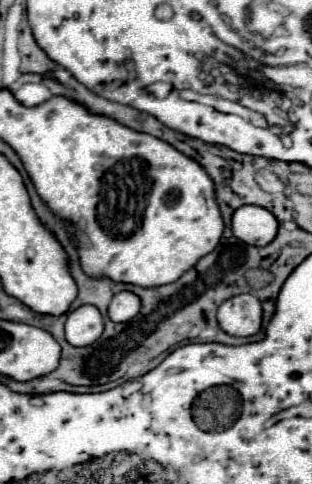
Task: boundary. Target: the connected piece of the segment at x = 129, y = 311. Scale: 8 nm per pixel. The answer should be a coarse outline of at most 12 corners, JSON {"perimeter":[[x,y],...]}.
{"perimeter":[[121,291],[111,299],[109,317],[115,323],[133,319],[139,297]]}

